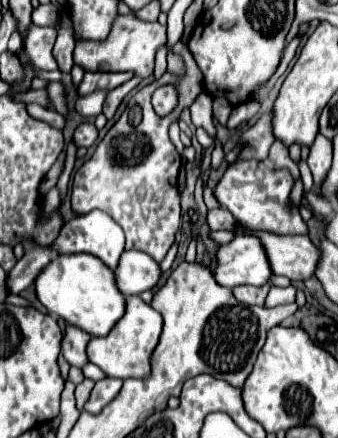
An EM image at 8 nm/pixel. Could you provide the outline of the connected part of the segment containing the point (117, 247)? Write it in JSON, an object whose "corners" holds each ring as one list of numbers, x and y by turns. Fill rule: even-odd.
{"corners":[[92,210,64,222,52,246,62,254,94,254,114,270,120,262,120,254,124,252,124,232,108,214]]}

